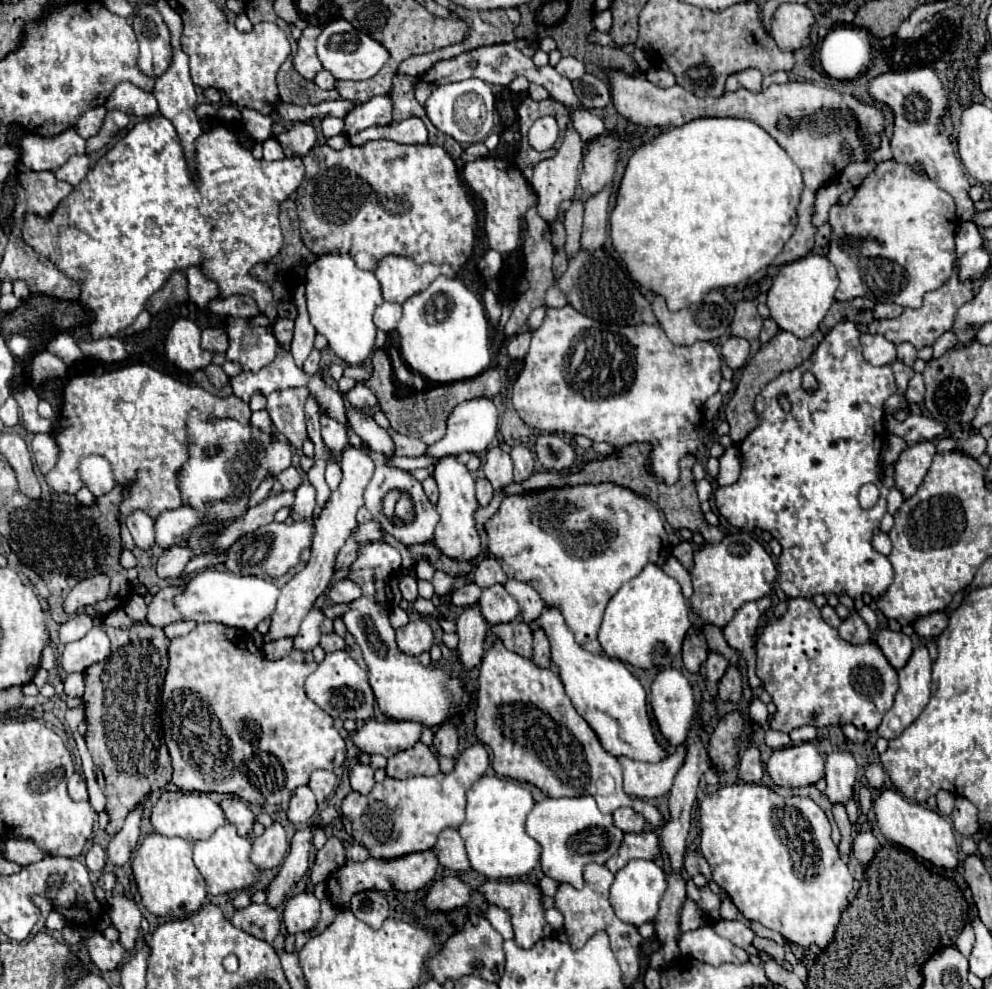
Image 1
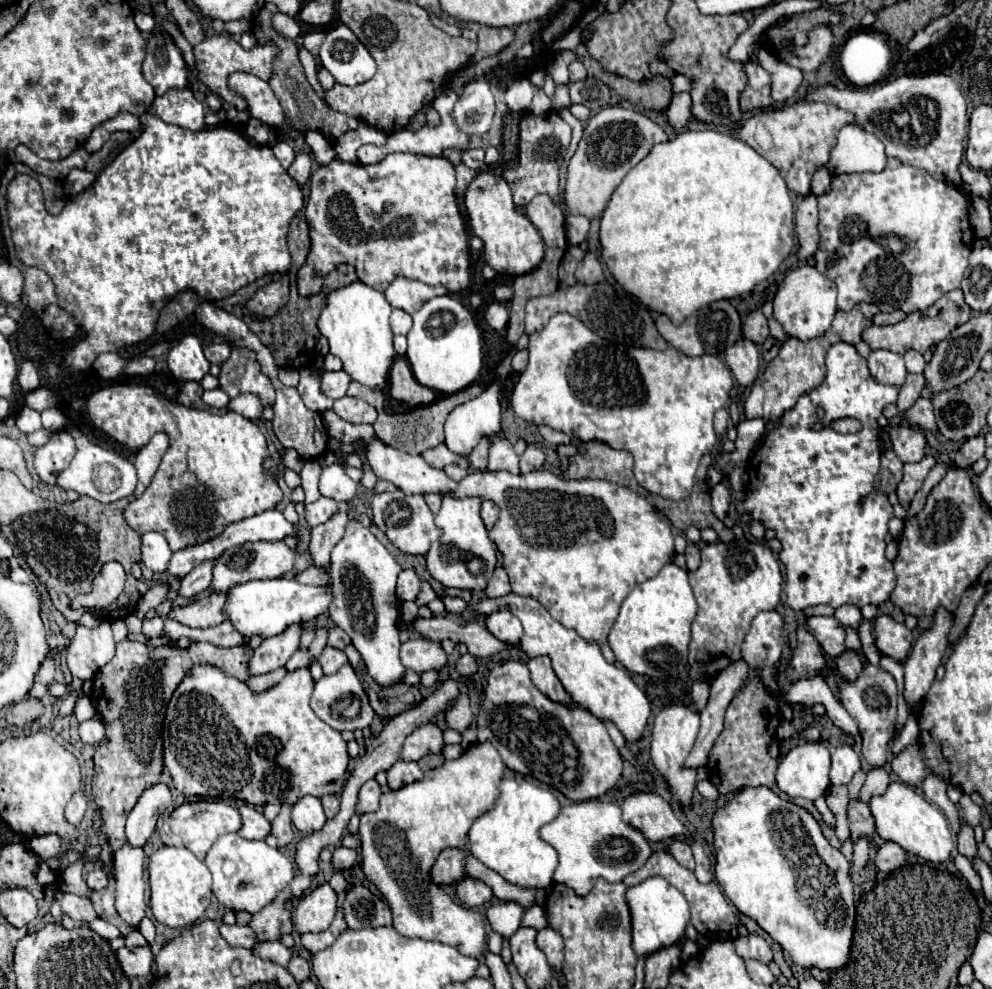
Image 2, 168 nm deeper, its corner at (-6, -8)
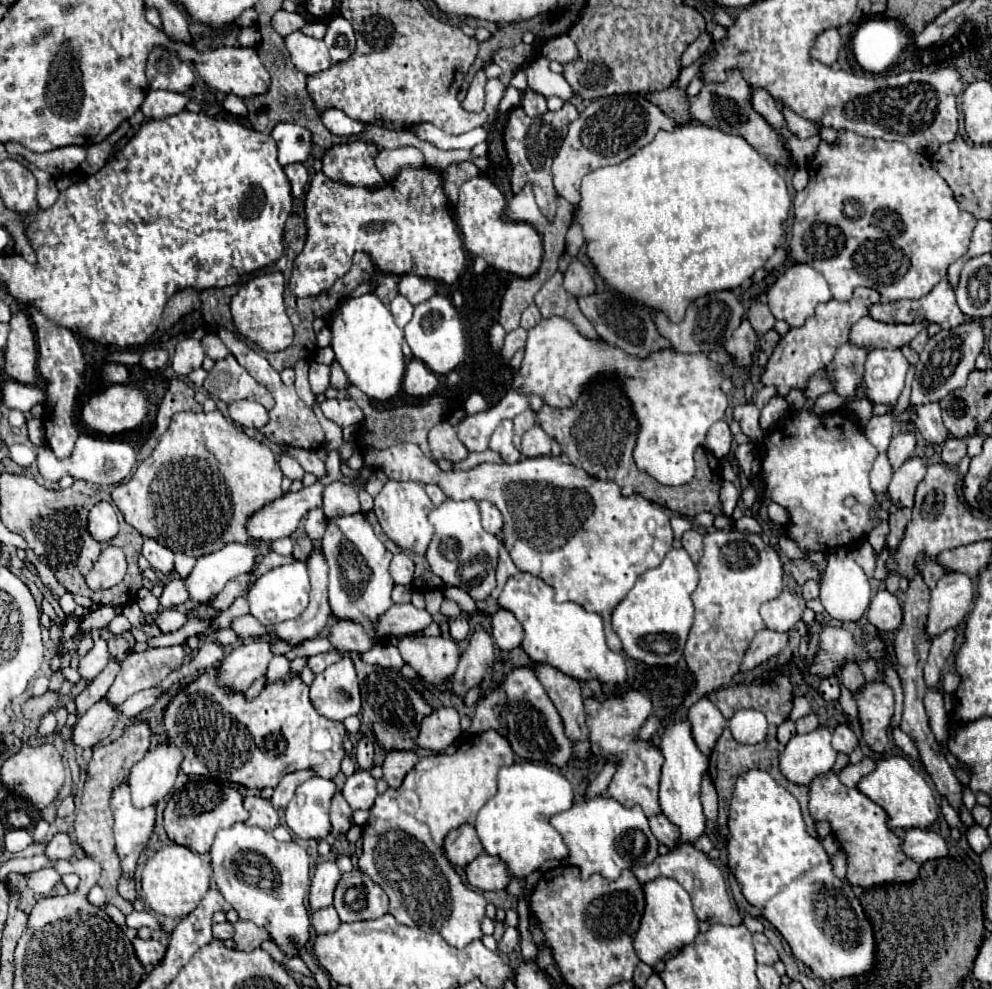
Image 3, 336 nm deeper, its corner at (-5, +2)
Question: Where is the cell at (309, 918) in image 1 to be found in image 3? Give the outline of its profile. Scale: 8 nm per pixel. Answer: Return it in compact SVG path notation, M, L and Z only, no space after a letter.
M325 861L317 865L309 889L309 905L313 911L329 907L333 903L333 891L339 879L341 879L341 871L335 865L335 861Z

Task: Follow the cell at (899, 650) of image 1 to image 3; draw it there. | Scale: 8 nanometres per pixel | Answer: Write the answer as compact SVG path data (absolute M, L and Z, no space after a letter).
M877 591L869 605L867 619L871 625L875 625L883 633L897 631L903 621L903 611L897 597L891 595L889 591Z

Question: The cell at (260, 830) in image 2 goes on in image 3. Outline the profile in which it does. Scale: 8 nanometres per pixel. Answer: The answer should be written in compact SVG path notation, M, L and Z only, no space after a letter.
M247 795L245 797L245 809L249 811L247 825L257 825L265 831L273 831L279 825L277 811L271 807L271 803L259 795Z

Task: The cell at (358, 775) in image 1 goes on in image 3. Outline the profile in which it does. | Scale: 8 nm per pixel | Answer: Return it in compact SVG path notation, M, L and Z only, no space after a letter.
M357 769L355 775L345 781L345 787L341 793L353 809L371 809L377 797L375 779L371 777L369 771Z

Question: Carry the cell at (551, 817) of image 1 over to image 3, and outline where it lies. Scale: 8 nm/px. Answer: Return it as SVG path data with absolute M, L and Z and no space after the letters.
M575 797L573 807L569 811L547 817L547 821L559 831L563 843L569 849L569 855L561 859L561 863L579 867L581 879L589 879L593 873L599 873L605 879L617 879L623 869L629 869L633 865L647 865L659 855L659 841L651 833L643 809L627 809L611 797Z

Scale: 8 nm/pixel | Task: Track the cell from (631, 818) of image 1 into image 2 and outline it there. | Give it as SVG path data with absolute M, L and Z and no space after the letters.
M636 791L622 801L624 821L644 833L652 843L684 835L692 841L692 833L684 823L676 819L668 801L664 801L656 791Z

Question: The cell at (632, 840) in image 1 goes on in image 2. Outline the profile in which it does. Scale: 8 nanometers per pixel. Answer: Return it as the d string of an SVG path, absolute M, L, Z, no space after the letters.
M654 851L652 857L646 861L646 865L642 869L638 869L636 873L630 873L624 883L628 887L638 885L640 881L648 879L648 877L664 877L668 883L672 883L676 889L680 889L680 893L686 897L686 901L690 903L690 913L692 913L692 925L696 927L696 931L702 937L712 937L708 941L734 941L738 937L738 917L736 917L735 909L729 905L724 899L724 893L720 889L720 885L716 881L710 883L700 883L694 873L690 869L684 869L670 853L666 851Z

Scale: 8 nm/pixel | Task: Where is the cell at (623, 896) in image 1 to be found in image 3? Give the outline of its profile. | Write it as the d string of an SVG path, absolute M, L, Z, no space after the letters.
M657 877L653 881L647 881L643 883L643 893L645 893L645 911L639 931L635 935L635 951L643 963L653 967L659 959L665 957L665 953L693 943L695 935L699 933L697 927L699 921L693 913L689 893L675 879Z

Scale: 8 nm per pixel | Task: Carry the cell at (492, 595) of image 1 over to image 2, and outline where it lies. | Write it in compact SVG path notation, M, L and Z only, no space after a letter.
M496 611L488 615L486 627L496 639L508 641L508 645L518 645L522 639L522 625L510 611Z

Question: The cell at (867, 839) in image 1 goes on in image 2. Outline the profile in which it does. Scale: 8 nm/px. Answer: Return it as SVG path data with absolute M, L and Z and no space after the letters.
M884 843L876 849L874 865L878 871L892 873L892 871L908 865L908 851L896 843Z

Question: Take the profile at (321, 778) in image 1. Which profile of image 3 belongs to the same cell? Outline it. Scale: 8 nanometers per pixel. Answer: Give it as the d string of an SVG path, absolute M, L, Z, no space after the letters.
M337 791L331 799L331 825L333 825L333 833L347 833L349 827L351 827L351 807L349 803L345 801L343 793Z

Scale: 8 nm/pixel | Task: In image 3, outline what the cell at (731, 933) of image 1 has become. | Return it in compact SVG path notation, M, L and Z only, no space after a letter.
M753 933L753 947L757 953L757 963L765 963L765 965L773 965L779 955L773 949L773 945L769 943L769 939L763 933Z

